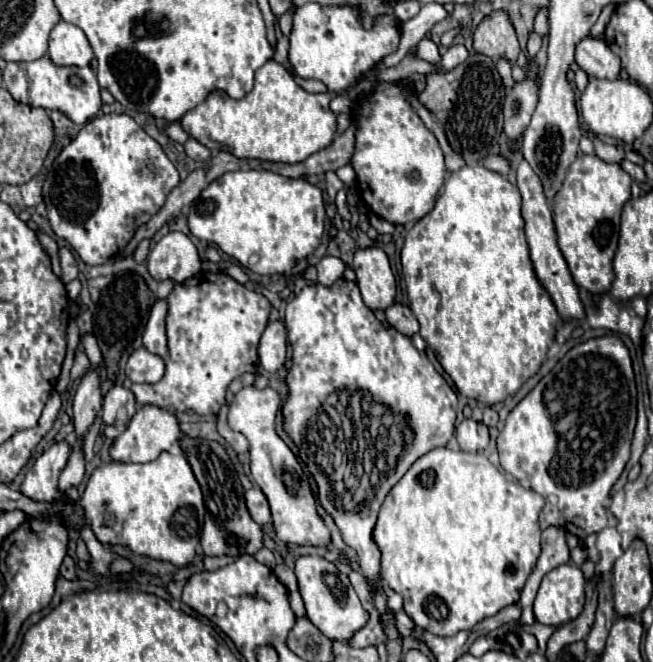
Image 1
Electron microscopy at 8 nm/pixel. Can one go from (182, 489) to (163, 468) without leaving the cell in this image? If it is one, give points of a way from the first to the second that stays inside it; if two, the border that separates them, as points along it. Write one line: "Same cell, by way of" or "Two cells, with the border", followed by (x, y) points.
Same cell, by way of (164, 483)

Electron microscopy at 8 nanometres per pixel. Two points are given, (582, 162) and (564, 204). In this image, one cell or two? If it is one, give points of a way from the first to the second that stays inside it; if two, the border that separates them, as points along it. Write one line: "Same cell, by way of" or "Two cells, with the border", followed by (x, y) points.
Same cell, by way of (567, 182)

